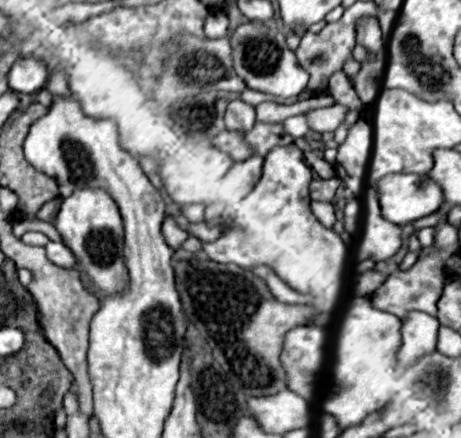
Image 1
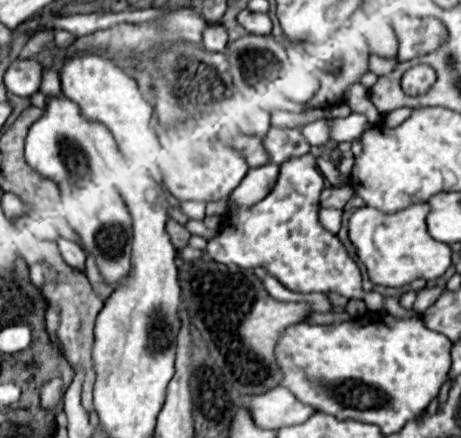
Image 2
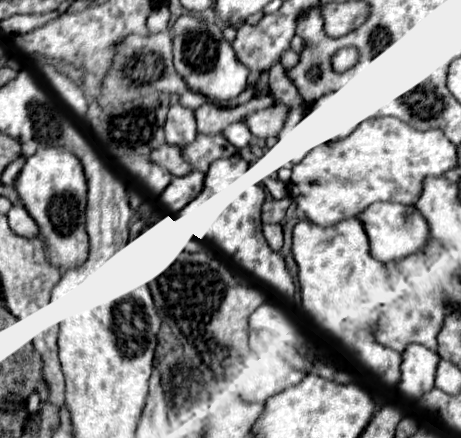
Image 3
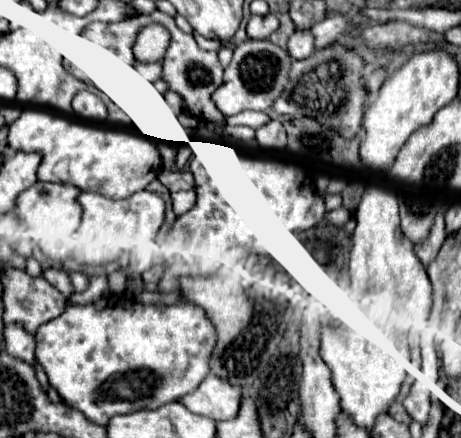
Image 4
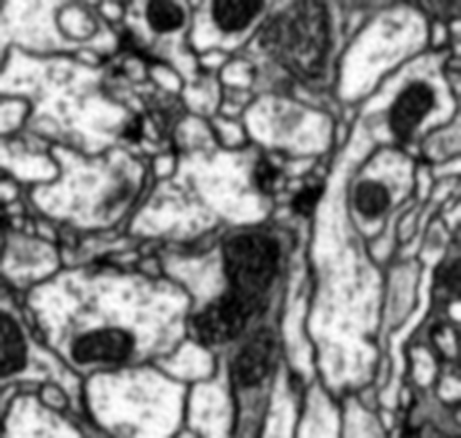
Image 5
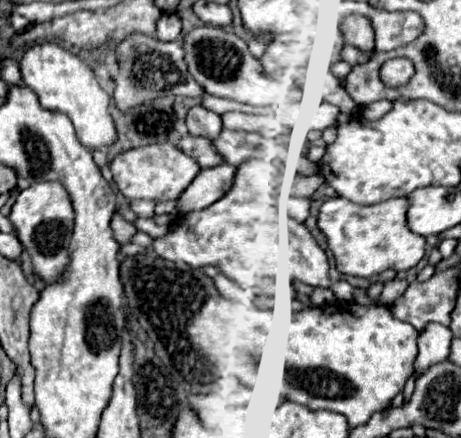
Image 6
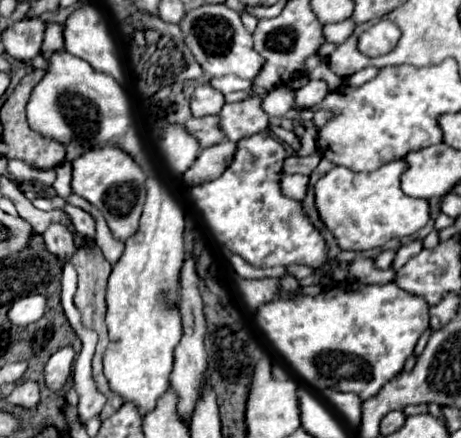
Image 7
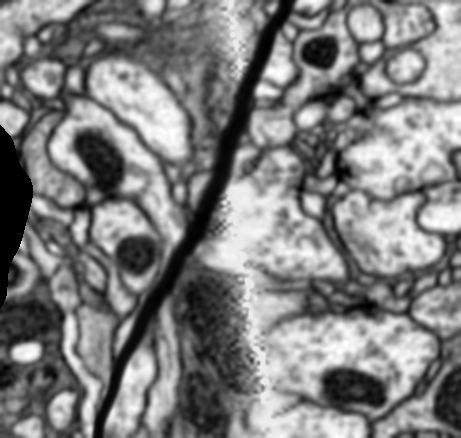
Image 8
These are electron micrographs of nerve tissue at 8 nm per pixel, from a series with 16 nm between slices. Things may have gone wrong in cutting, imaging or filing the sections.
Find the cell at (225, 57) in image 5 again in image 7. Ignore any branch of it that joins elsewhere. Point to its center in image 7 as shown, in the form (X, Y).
(226, 84)

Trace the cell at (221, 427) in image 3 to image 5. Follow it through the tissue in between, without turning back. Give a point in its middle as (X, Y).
(210, 410)

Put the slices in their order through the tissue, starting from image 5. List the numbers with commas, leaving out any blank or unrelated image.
5, 8, 7, 4, 2, 6, 1, 3

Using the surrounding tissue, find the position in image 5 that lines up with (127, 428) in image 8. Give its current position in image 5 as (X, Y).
(331, 386)

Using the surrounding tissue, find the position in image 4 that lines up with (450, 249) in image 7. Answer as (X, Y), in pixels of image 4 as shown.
(14, 280)

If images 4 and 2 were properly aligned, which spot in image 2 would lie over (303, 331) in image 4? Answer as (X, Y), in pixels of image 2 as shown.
(191, 349)

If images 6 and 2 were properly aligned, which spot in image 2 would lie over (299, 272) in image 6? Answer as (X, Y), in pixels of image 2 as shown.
(334, 285)

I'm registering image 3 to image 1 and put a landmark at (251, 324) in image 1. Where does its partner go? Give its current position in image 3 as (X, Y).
(220, 314)

